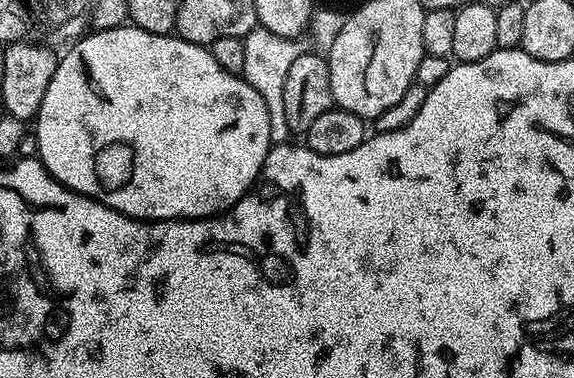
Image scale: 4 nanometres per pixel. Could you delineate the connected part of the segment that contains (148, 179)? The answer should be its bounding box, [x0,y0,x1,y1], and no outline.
[34,24,274,222]

